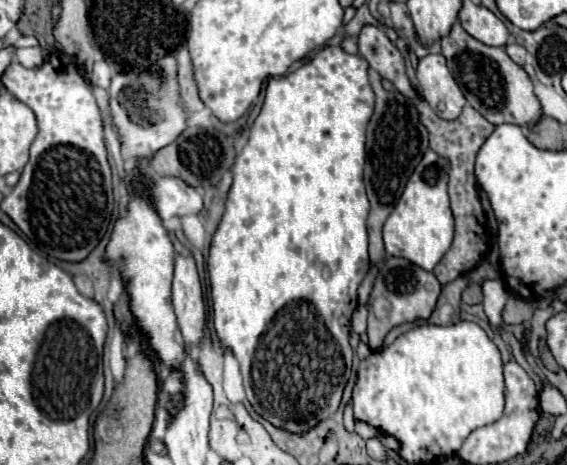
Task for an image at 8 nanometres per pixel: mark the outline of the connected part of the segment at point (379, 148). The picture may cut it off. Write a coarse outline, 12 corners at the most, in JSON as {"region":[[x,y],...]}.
{"region":[[376,95],[366,127],[364,185],[370,199],[370,261],[384,259],[382,225],[428,131],[412,99]]}

